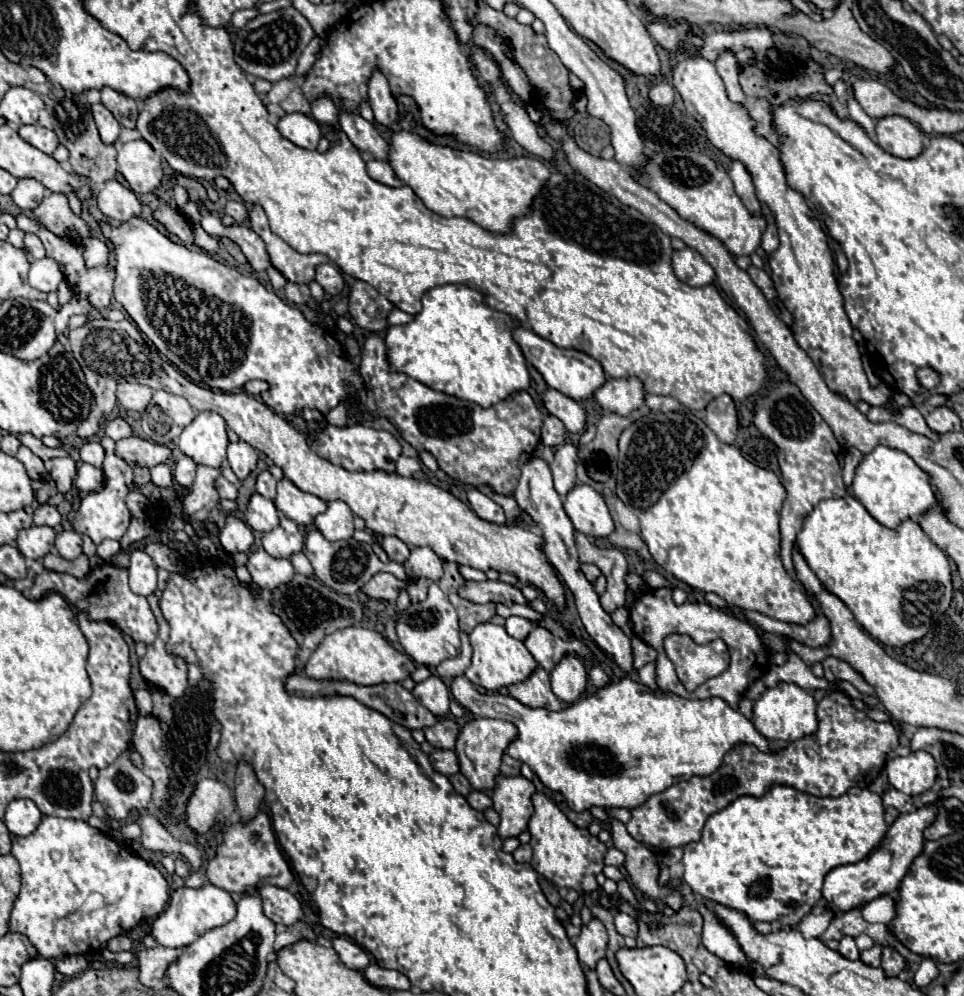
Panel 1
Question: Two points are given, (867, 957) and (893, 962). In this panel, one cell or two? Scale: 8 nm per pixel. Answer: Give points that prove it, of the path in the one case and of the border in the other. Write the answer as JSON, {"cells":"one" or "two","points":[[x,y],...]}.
{"cells":"two","points":[[880,967],[882,962],[883,947]]}

